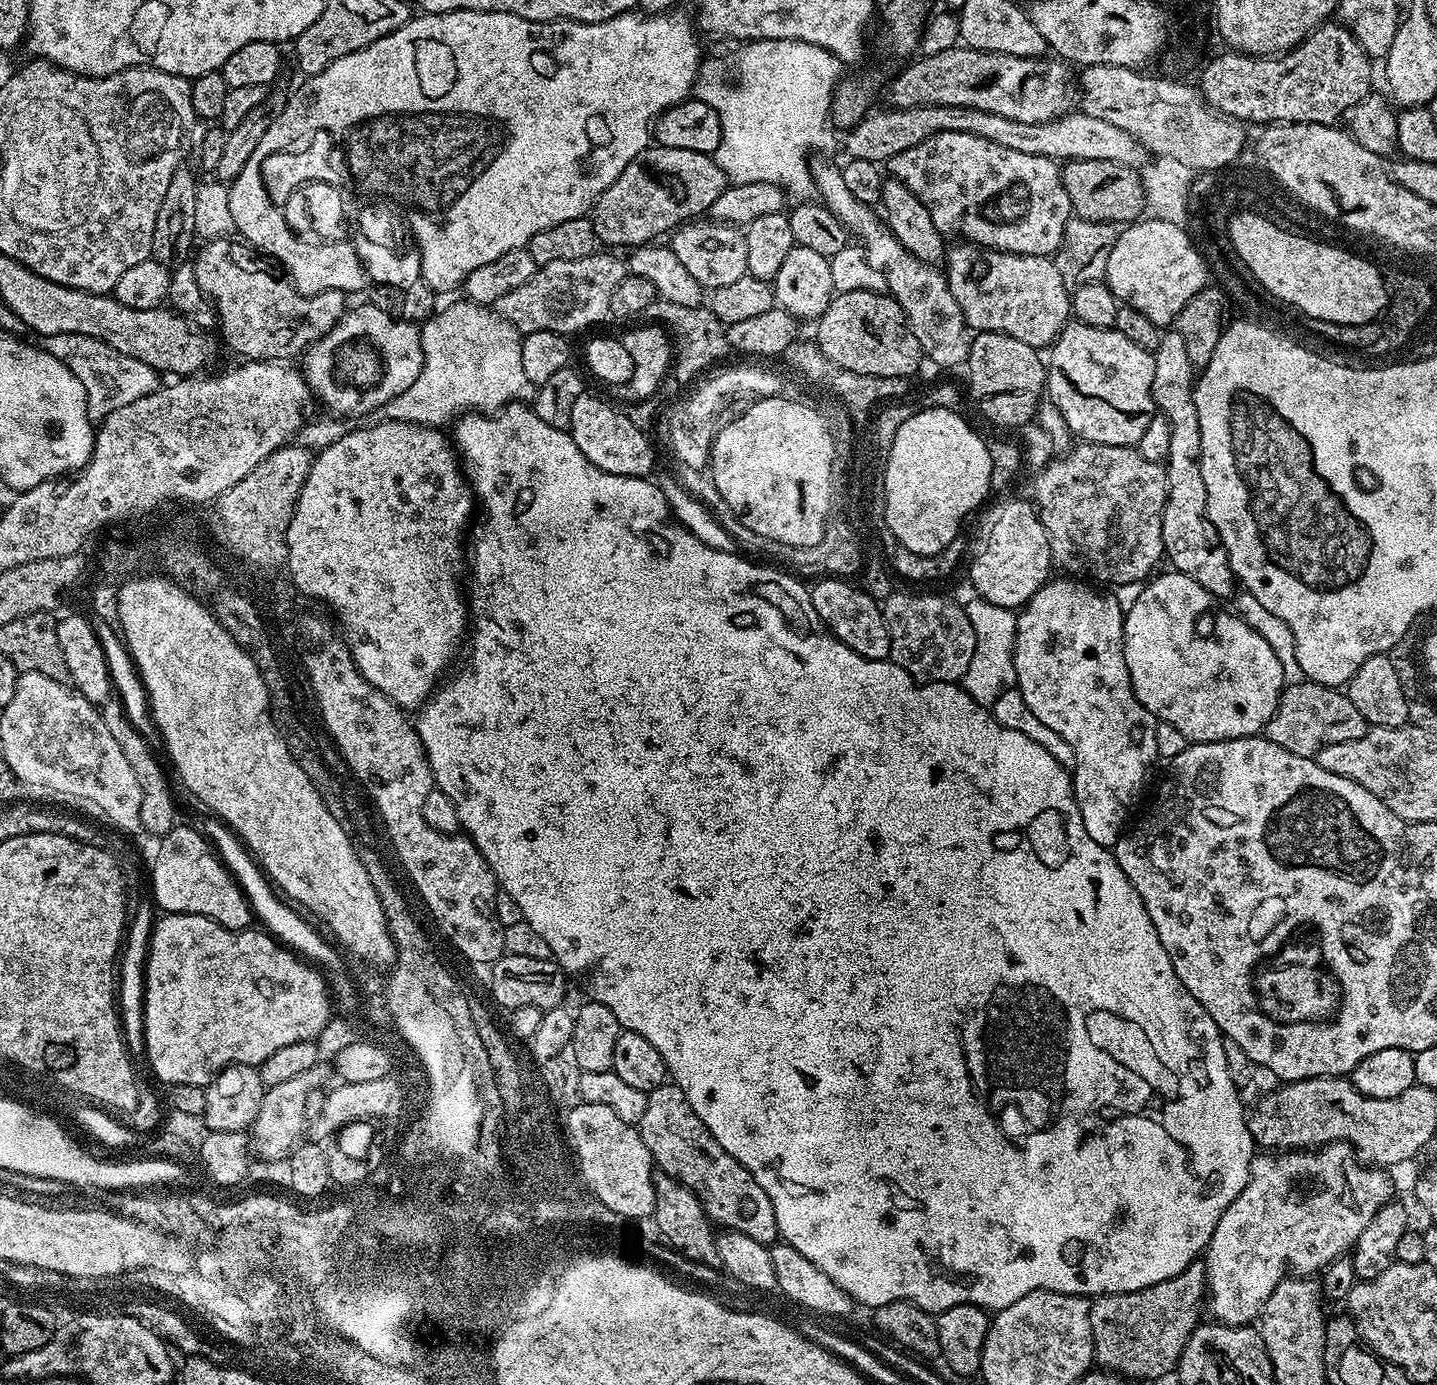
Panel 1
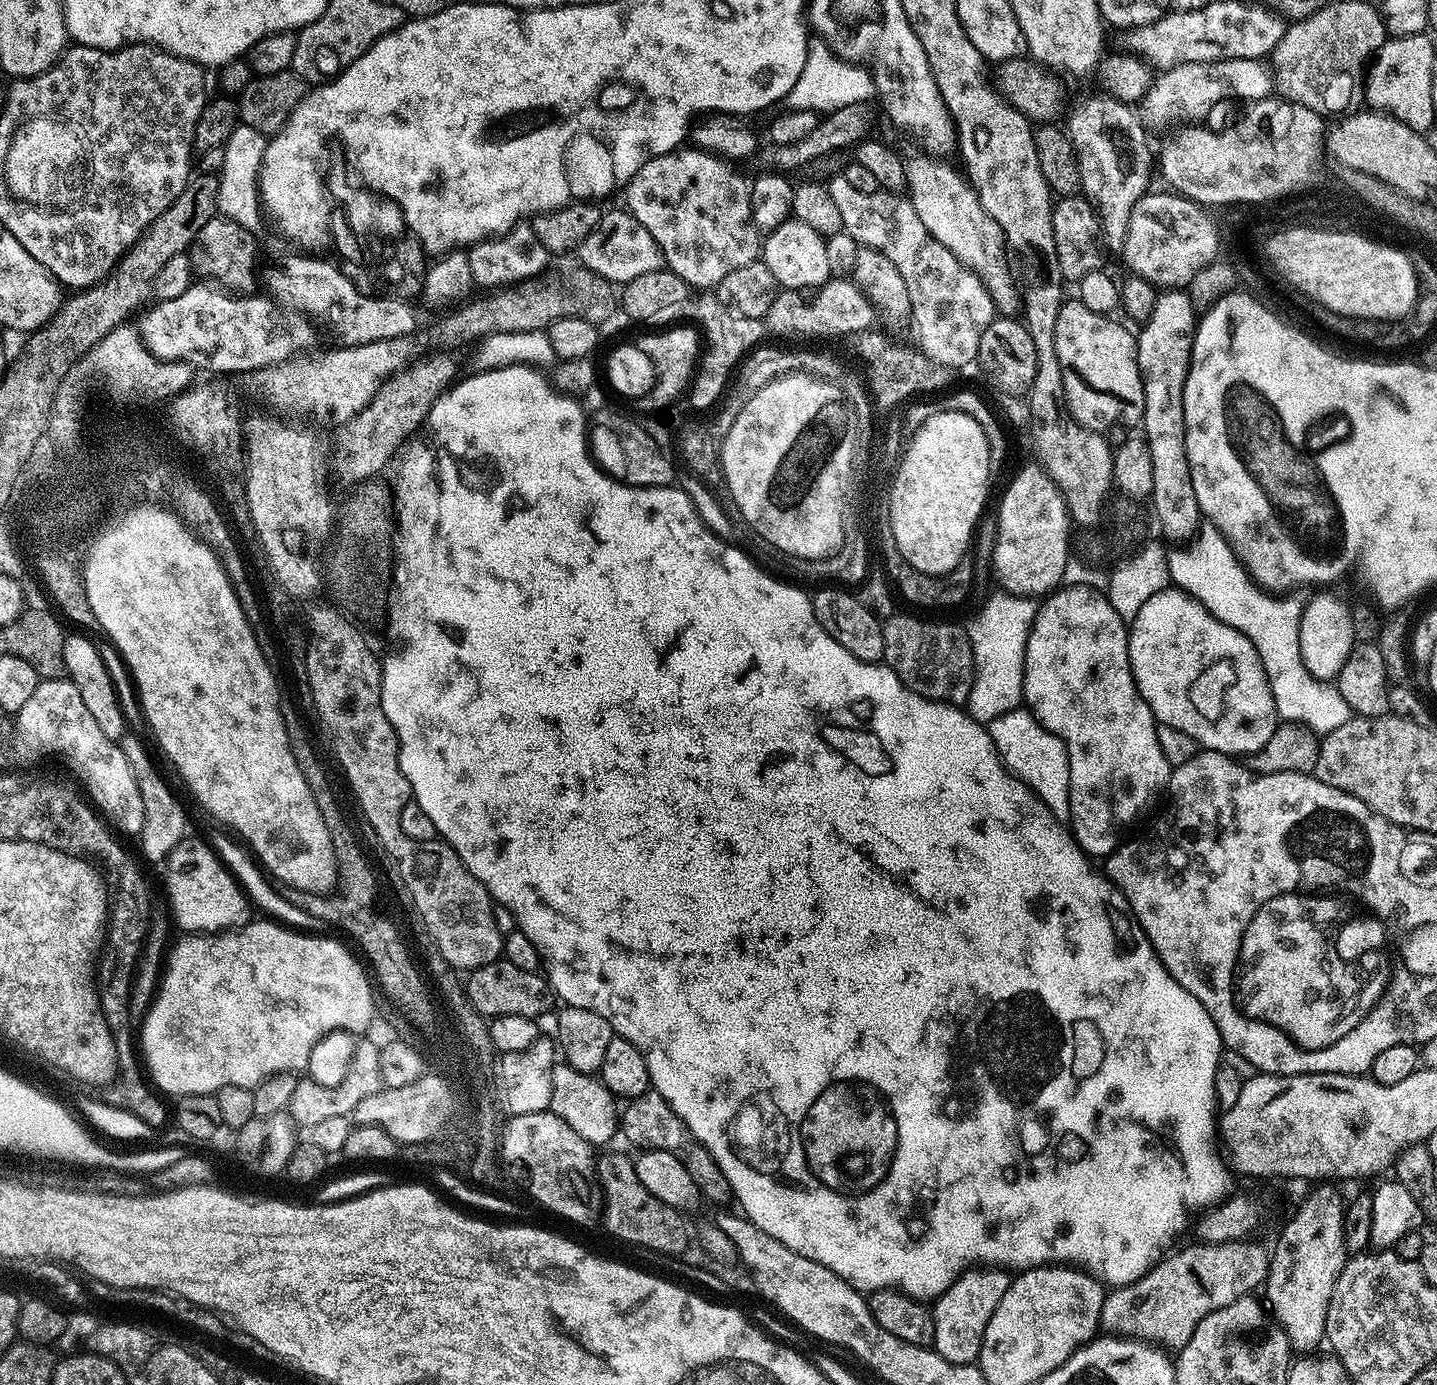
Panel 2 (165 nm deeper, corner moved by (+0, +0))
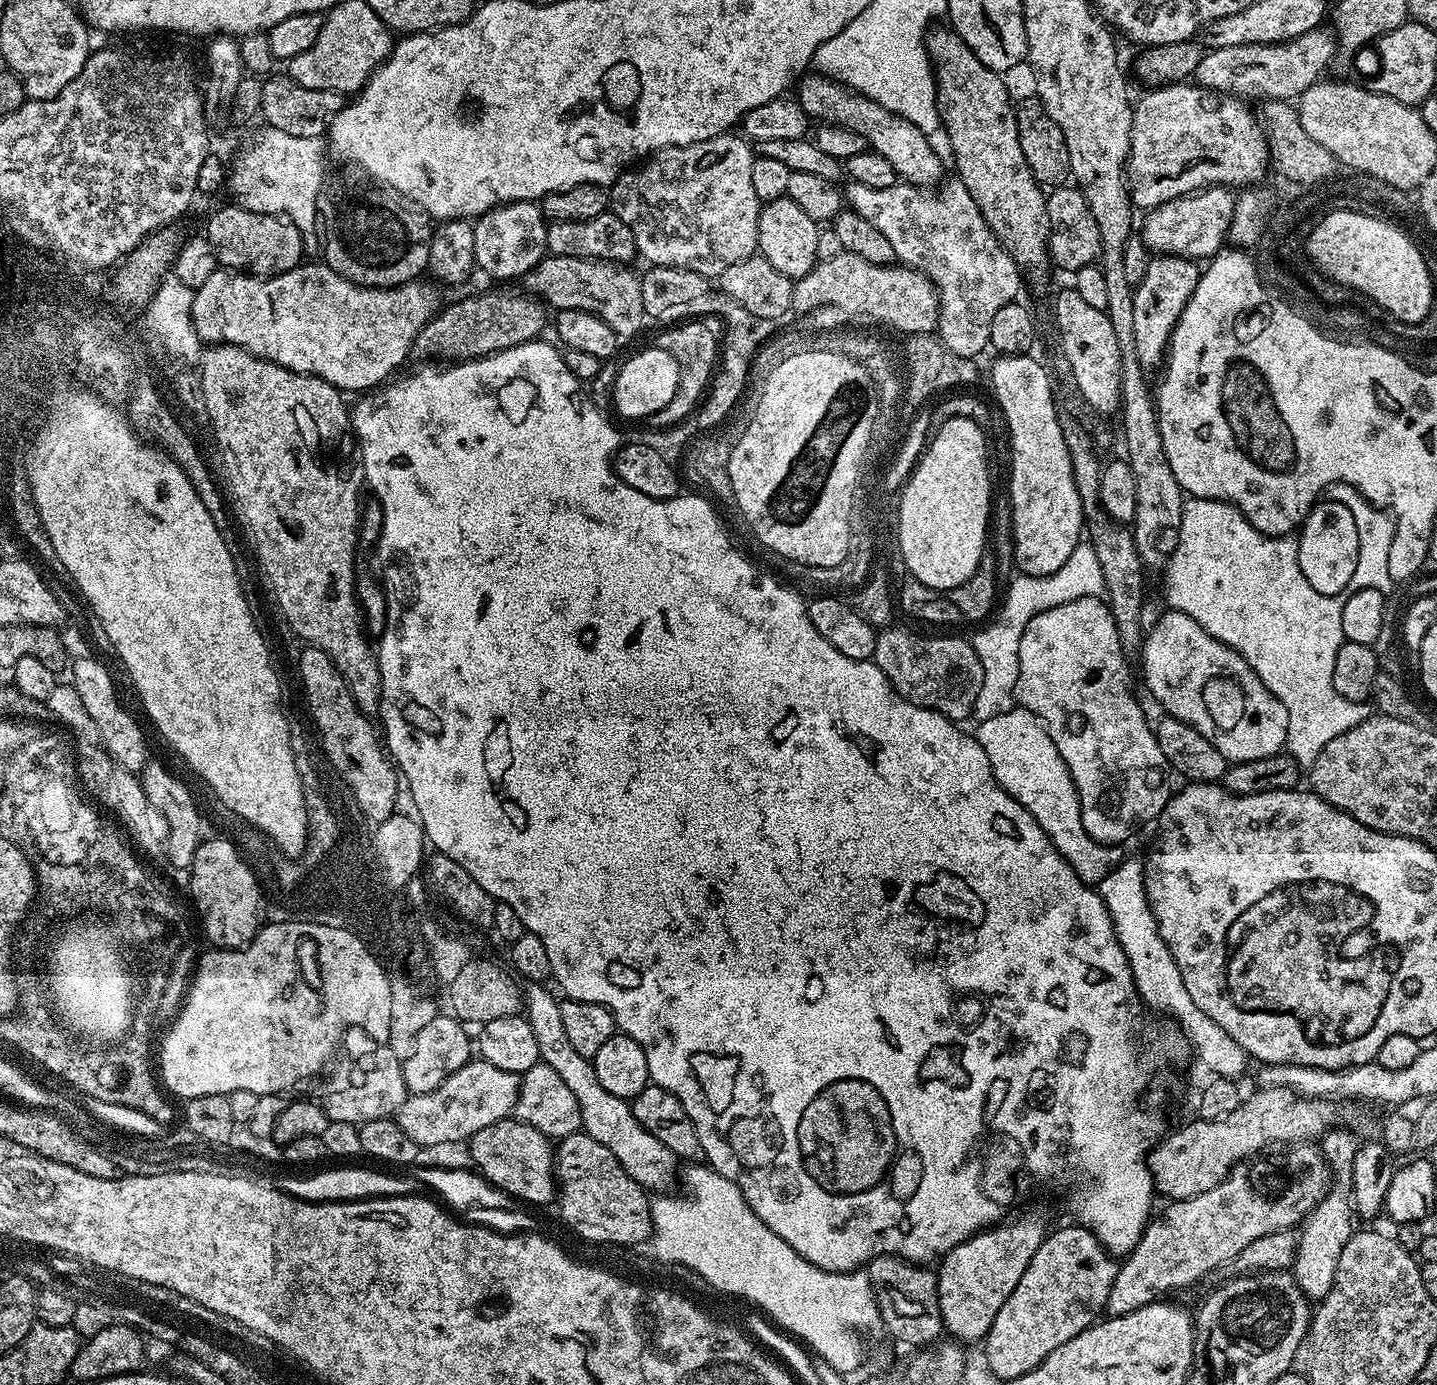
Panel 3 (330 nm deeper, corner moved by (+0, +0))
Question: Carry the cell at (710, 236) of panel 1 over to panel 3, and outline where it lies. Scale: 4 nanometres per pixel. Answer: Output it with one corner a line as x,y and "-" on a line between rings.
736,134
661,148
651,158
645,159
637,172
625,170
612,181
610,211
622,218
622,222
626,222
630,230
634,230
637,253
641,257
645,256
649,265
685,268
709,278
716,278
730,266
757,255
758,218
762,202
754,194
754,181
750,178
754,148
743,135
732,135

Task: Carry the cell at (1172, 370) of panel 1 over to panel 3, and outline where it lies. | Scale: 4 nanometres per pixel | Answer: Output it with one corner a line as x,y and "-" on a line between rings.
1156,254
1146,266
1146,274
1140,284
1135,285
1132,293
1134,306
1134,346
1136,357
1145,369
1152,370
1156,363
1163,361
1166,349
1171,341
1176,323
1190,302
1194,290
1200,281
1201,265
1187,256
1165,256

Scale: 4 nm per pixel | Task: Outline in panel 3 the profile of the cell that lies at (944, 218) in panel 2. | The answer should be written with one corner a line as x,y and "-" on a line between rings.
812,70
800,77
794,88
794,99
802,106
802,110
813,121
823,122
841,128
849,128
851,132
862,134
867,147
873,152
882,154
894,166
897,177
901,181
915,184
917,186
928,186
940,175
944,168
932,149
932,144
925,133
917,130
906,118
878,106
870,98
866,98
860,92
854,92
837,80
831,80
828,76
822,76
819,72

